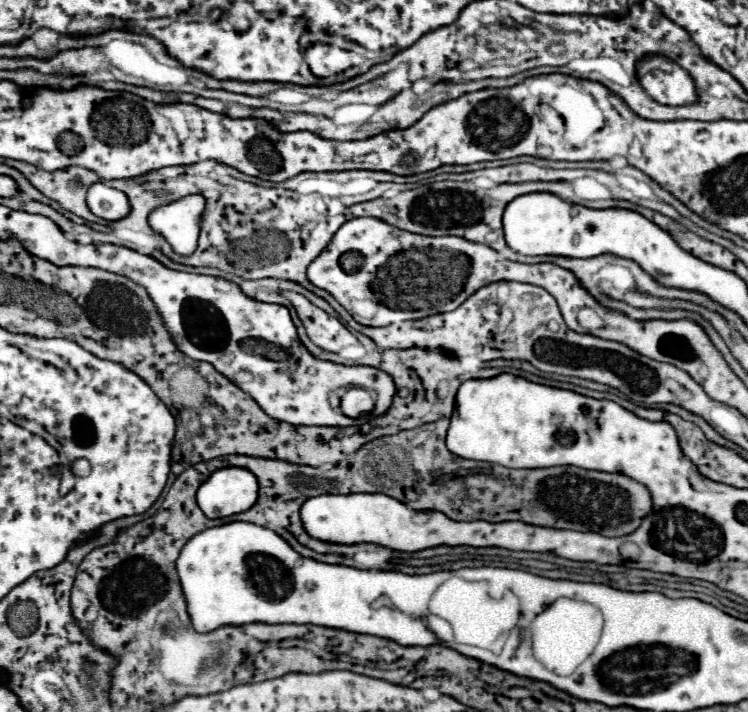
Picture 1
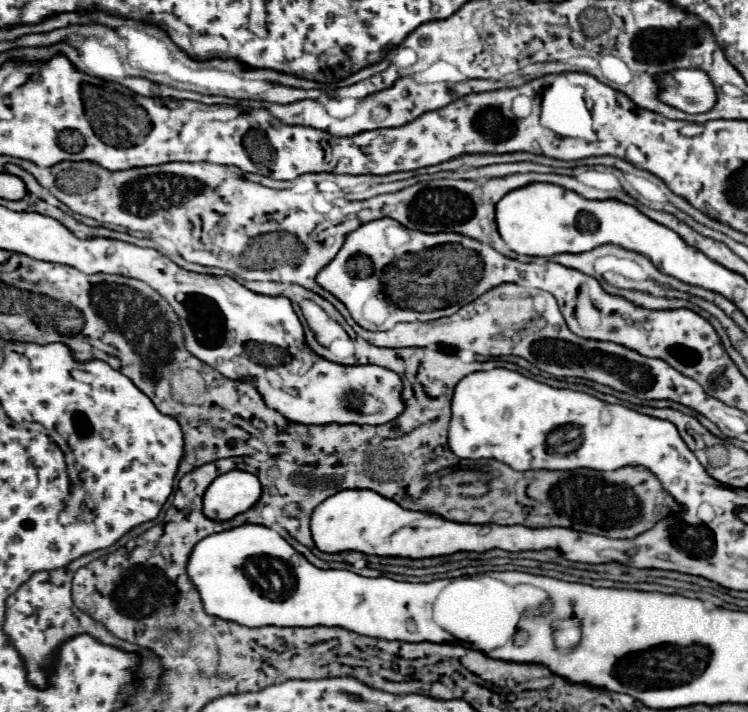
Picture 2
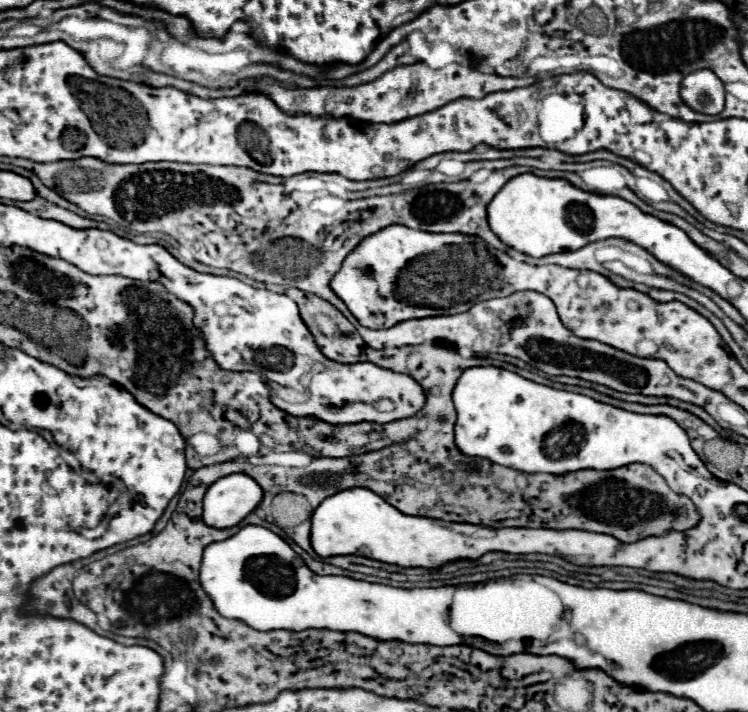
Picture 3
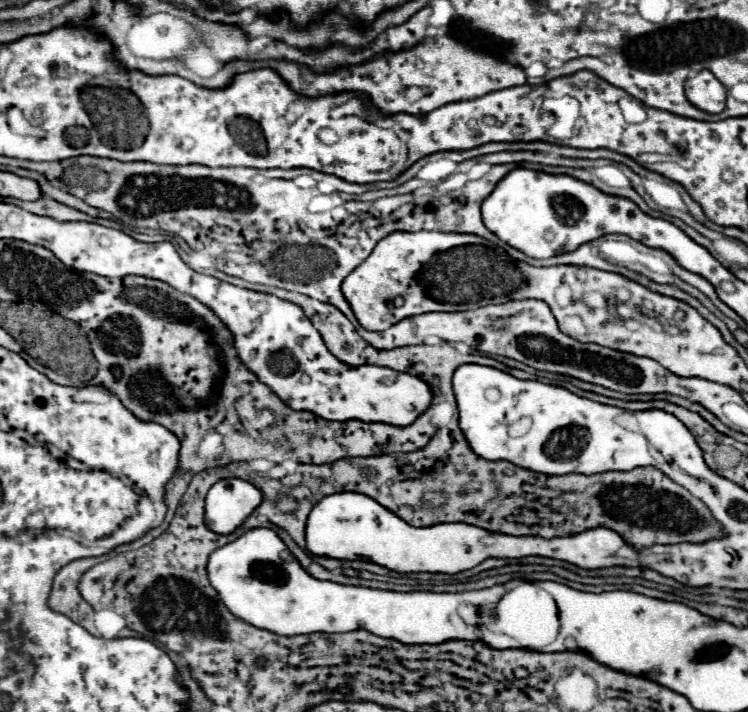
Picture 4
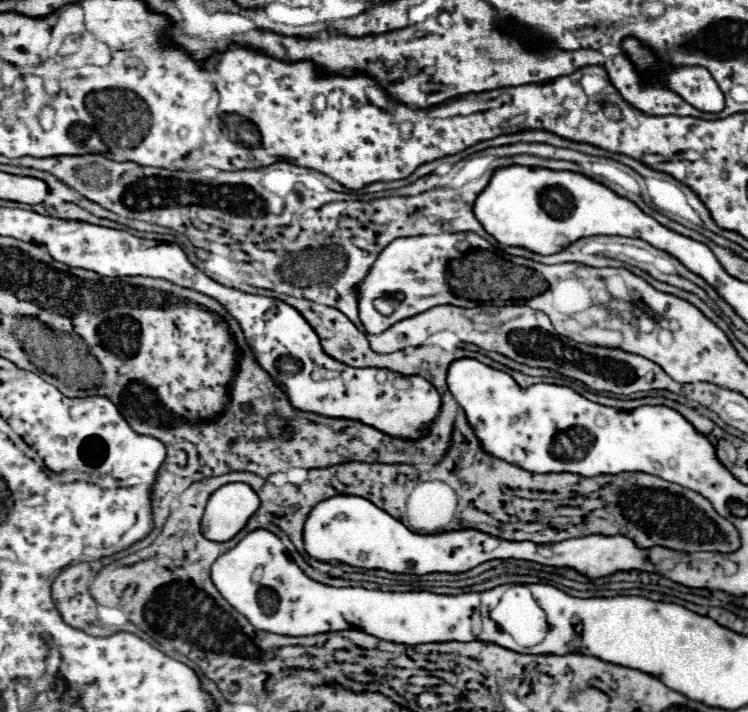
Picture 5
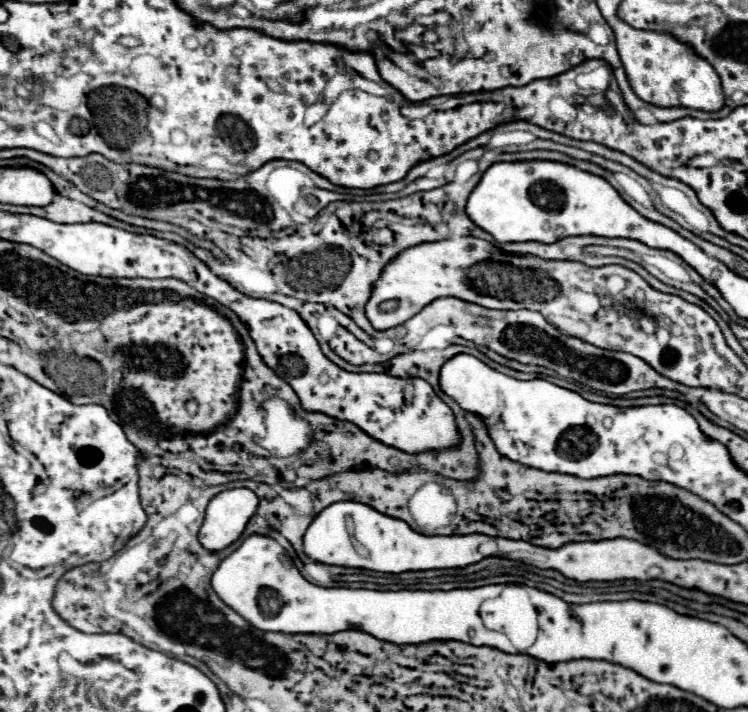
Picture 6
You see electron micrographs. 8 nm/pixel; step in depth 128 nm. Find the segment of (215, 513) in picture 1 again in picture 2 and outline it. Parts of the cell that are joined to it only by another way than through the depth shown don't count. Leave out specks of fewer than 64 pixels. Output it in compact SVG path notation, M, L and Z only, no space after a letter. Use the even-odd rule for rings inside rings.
M230 470L218 476L204 492L204 516L216 522L250 510L262 494L258 478L250 472Z

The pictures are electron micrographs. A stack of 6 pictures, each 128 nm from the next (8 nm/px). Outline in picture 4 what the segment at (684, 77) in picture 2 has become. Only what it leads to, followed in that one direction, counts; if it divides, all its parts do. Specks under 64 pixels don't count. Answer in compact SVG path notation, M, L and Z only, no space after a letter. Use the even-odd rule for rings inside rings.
M698 72L684 82L684 92L688 100L710 114L718 114L726 106L726 88L712 76L712 72Z

